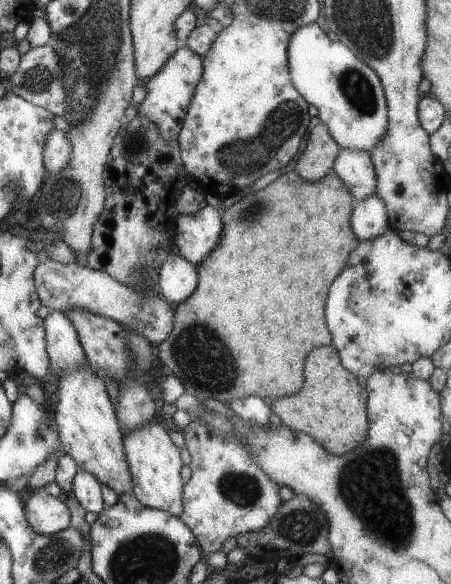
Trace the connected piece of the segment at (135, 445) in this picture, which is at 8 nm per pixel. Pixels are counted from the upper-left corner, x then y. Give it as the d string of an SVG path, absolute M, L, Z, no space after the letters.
M156 423L123 434L124 459L130 474L131 494L135 500L148 509L166 512L170 517L179 518L182 511L183 481L179 449L169 440L167 433Z

